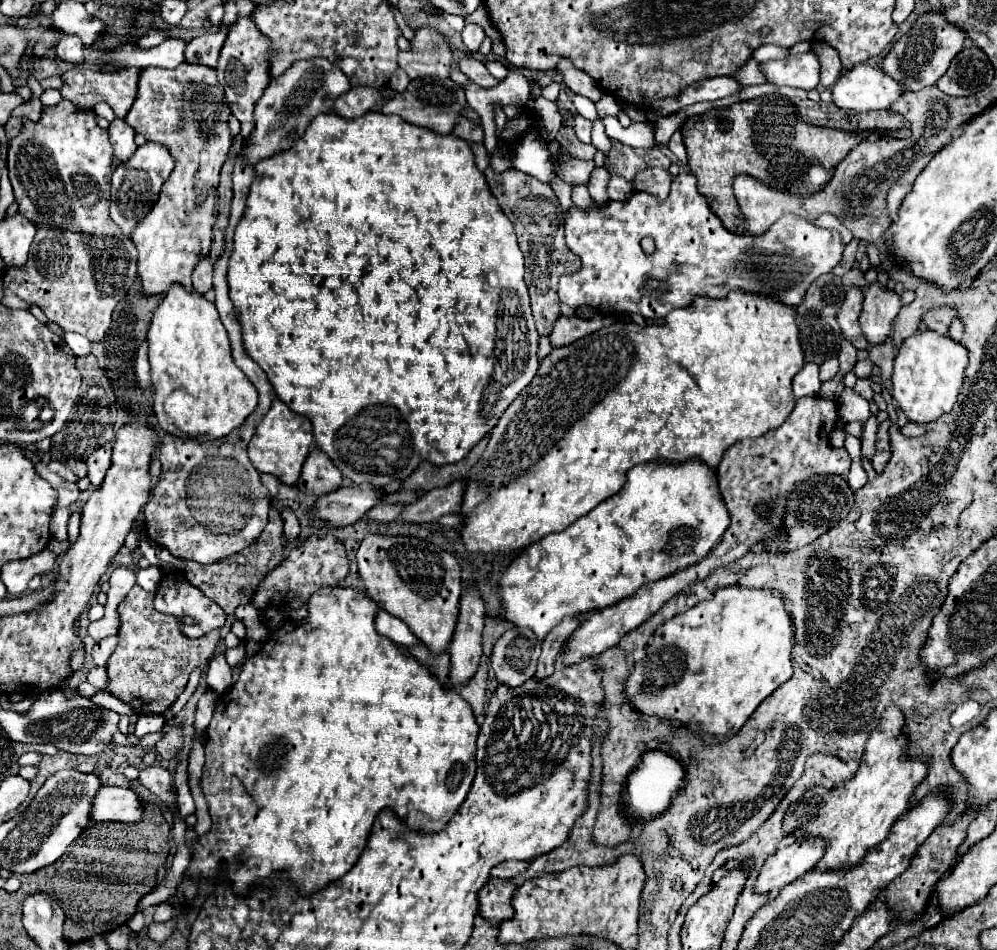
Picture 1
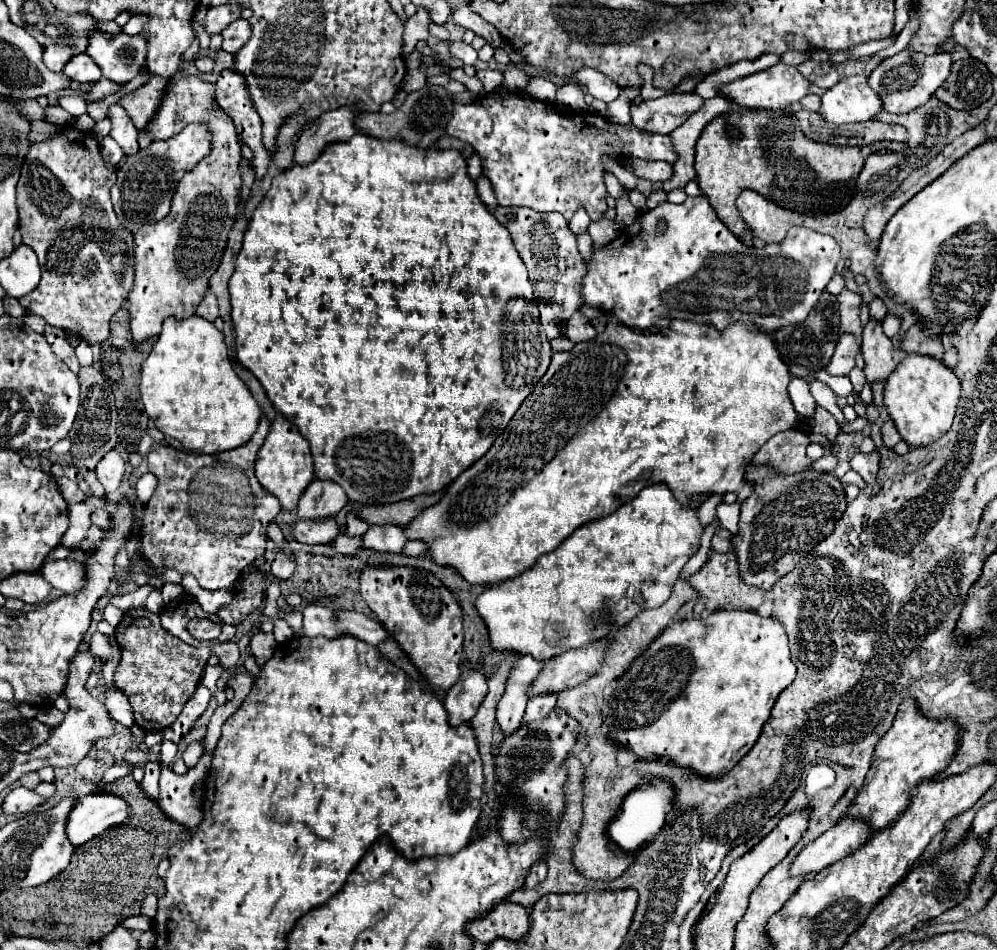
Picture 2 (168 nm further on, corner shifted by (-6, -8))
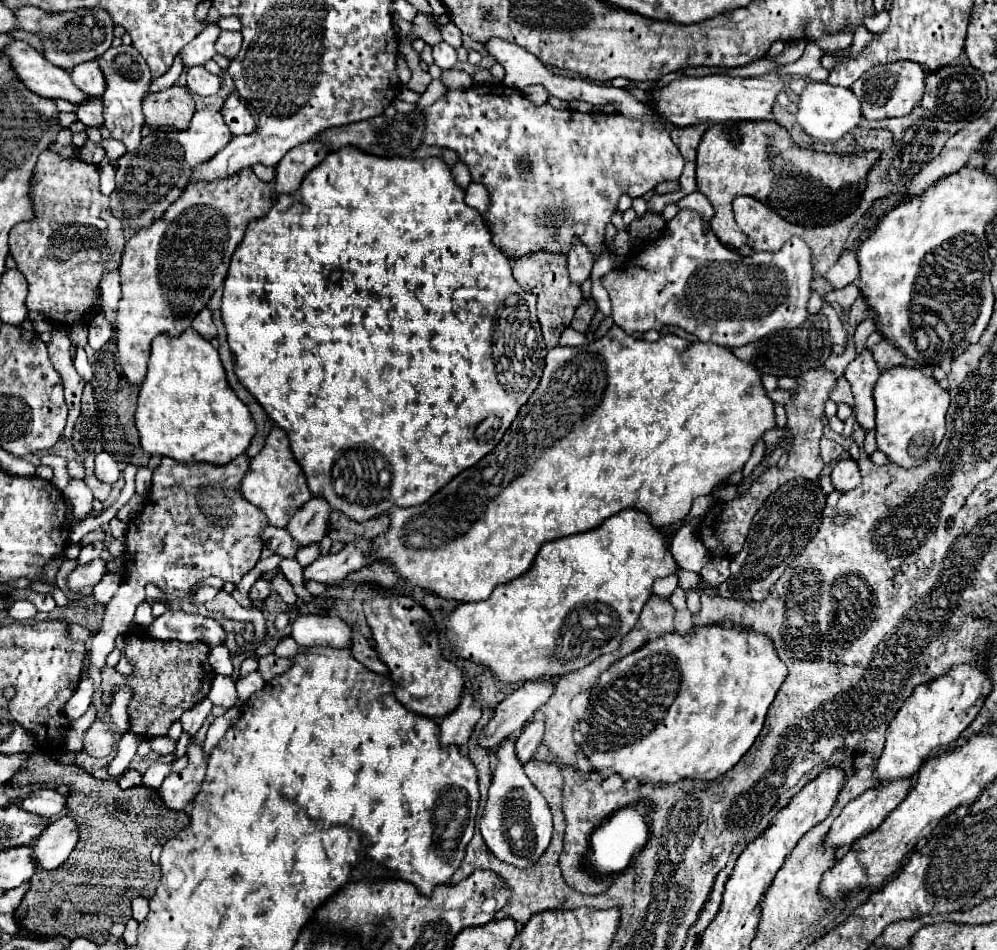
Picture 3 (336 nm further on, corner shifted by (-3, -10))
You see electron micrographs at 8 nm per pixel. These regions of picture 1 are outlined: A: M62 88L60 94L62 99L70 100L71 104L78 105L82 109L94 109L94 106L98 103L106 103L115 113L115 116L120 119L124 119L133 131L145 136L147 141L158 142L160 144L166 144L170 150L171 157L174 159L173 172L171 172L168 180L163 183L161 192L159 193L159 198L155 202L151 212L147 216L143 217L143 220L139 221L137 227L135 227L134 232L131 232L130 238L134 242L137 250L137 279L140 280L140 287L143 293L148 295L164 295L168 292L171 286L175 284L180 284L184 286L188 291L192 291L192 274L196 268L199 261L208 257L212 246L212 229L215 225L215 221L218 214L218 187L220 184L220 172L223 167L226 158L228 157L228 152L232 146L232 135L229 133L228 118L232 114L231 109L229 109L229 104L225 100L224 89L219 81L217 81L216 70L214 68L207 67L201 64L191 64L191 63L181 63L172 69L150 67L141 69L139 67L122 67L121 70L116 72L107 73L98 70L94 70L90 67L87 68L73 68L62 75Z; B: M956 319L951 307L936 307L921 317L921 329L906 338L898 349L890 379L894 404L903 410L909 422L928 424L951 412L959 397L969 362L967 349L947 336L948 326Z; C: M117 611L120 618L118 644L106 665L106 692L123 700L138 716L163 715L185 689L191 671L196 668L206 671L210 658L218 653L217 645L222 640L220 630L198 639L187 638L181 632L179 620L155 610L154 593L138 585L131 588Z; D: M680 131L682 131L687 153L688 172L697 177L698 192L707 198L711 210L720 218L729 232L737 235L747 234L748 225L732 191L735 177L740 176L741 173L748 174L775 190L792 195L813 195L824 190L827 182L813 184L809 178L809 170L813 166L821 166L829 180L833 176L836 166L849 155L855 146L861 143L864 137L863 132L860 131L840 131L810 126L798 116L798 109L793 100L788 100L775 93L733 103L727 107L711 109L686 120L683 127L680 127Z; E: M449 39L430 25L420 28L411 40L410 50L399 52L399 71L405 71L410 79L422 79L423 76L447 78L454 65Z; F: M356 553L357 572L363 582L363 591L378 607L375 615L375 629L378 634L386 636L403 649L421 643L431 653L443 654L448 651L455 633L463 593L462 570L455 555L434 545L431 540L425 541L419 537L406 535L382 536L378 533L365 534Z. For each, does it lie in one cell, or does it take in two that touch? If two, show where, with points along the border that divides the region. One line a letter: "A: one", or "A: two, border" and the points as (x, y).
A: two, border (142, 69), (138, 76), (137, 93), (124, 119)
B: two, border (921, 328), (934, 331), (946, 335)
C: one
D: one
E: one
F: two, border (378, 609), (383, 609), (398, 617), (408, 627), (418, 642)

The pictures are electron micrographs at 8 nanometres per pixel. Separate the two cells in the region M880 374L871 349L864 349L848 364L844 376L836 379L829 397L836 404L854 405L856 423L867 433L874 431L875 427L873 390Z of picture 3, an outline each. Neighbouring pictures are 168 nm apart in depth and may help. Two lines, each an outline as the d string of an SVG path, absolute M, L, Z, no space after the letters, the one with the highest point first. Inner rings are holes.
M864 349L844 370L844 378L850 385L854 395L854 410L856 410L856 423L867 433L874 431L875 403L873 398L874 385L880 377L881 371L871 349Z
M844 377L836 379L836 384L832 388L829 400L833 400L836 404L854 405L854 395L851 393L850 385L848 385L848 381Z

